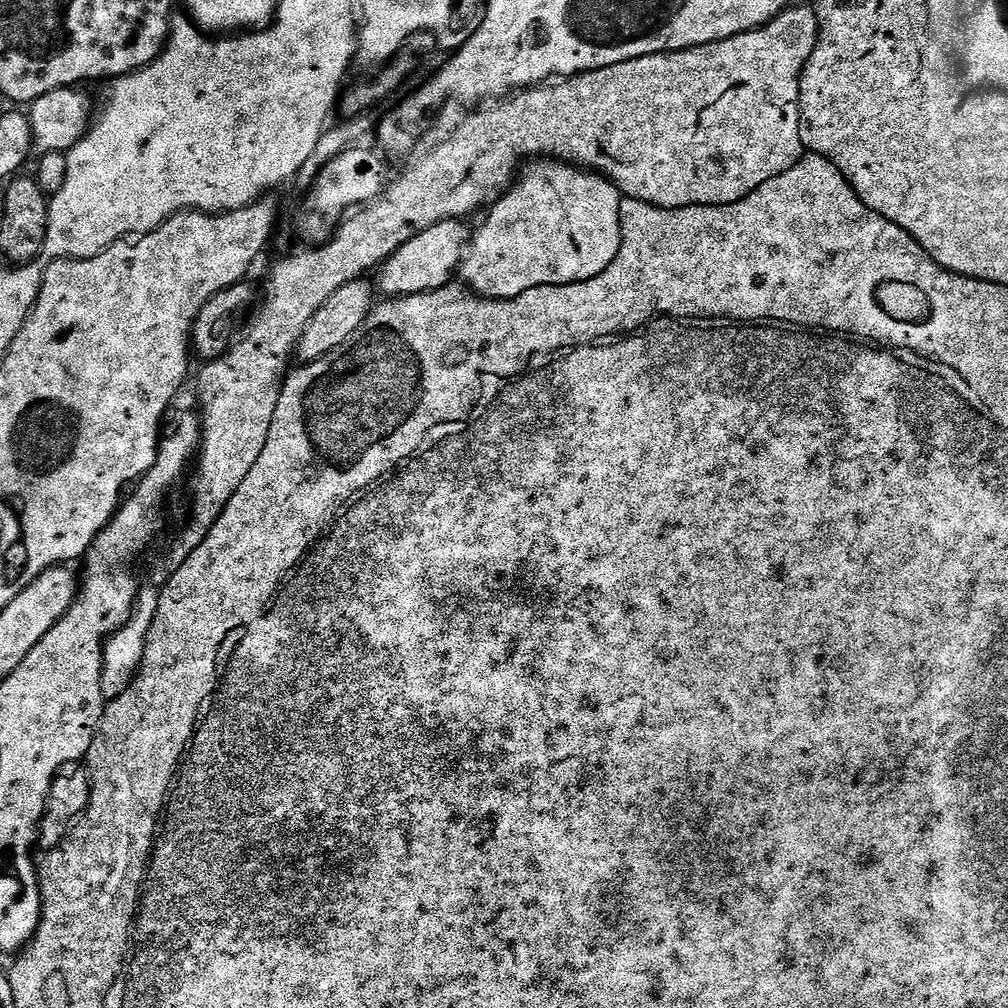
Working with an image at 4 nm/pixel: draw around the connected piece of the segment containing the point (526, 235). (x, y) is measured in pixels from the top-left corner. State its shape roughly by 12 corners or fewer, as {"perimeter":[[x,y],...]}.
{"perimeter":[[532,162],[462,265],[489,300],[593,280],[620,249],[620,191]]}

